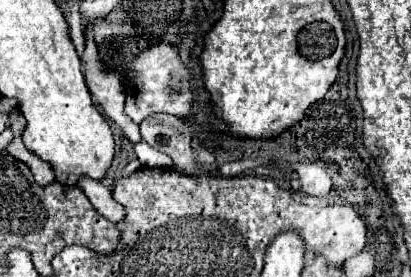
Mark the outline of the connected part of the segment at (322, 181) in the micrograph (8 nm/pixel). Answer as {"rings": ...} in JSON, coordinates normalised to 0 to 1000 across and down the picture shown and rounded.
{"rings":[[[703,592],[703,599],[723,621],[737,700],[776,722],[791,722],[800,708],[810,679],[805,635],[781,599],[771,592]]]}

